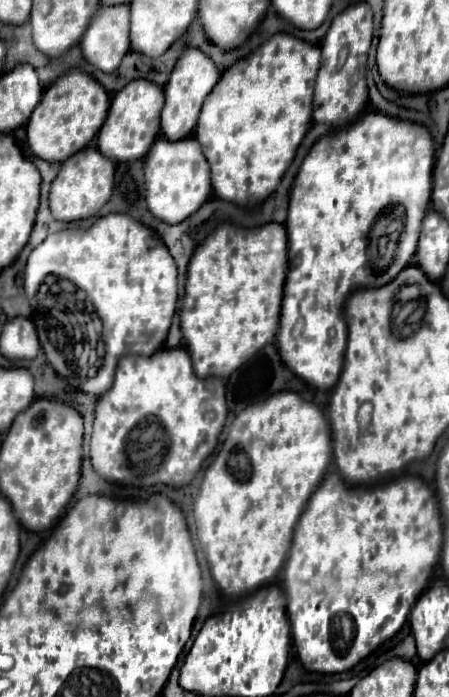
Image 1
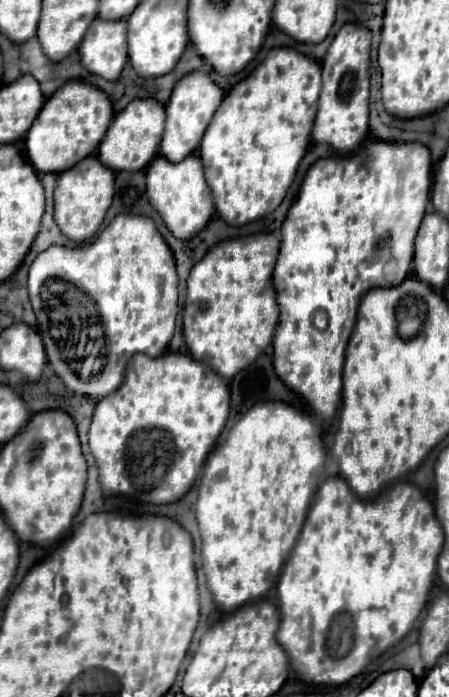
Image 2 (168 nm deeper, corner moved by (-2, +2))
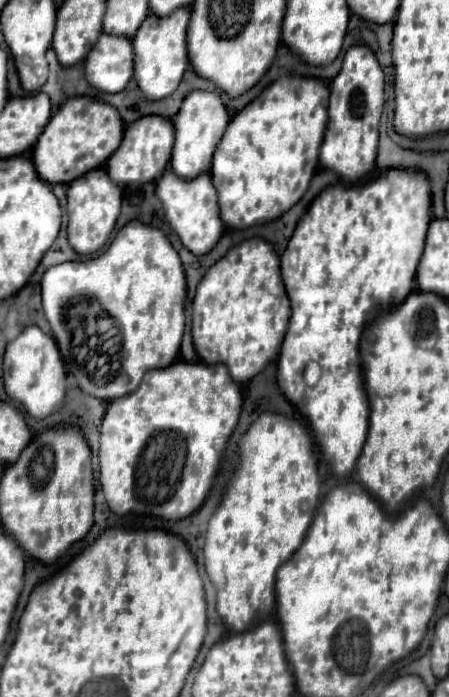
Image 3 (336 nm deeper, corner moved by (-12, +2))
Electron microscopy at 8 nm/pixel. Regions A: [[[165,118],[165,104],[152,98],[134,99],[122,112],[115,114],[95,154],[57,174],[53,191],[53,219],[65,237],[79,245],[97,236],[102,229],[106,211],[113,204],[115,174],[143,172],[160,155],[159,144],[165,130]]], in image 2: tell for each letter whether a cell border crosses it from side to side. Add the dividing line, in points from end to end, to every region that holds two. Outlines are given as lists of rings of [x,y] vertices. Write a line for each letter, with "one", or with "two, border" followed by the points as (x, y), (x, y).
A: two, border (96, 153), (97, 158), (115, 173)

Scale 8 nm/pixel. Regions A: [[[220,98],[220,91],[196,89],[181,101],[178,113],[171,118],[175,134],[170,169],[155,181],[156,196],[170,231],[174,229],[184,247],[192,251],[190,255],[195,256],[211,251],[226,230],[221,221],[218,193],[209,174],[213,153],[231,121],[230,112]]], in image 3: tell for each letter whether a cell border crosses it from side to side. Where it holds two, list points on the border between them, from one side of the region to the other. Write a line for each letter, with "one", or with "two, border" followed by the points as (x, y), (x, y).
A: two, border (169, 169), (184, 178), (191, 178), (200, 172), (208, 172)

